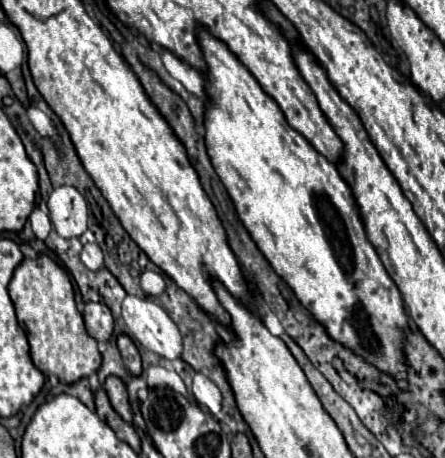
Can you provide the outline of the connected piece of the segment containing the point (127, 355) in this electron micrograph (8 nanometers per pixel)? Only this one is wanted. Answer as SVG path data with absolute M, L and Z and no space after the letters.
M121 333L117 337L117 345L119 345L119 351L121 351L123 363L127 365L127 369L131 371L131 375L139 375L141 373L141 357L139 357L139 351L137 351L135 343L131 341L131 337L127 337L125 333Z

